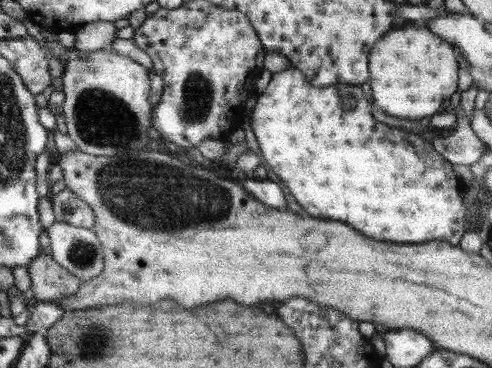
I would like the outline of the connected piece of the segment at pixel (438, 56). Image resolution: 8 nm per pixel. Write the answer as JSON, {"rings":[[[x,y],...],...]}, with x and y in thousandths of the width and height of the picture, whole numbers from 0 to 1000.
{"rings":[[[843,60],[841,71],[821,71],[815,82],[789,87],[776,103],[776,120],[768,120],[768,130],[764,122],[760,125],[750,152],[752,217],[748,217],[748,228],[760,239],[756,245],[760,277],[768,283],[768,293],[776,304],[785,304],[789,315],[805,315],[805,321],[823,321],[843,332],[852,332],[866,315],[882,315],[898,293],[898,283],[907,272],[915,272],[919,255],[931,245],[927,141],[919,136],[915,120],[907,120],[896,101],[890,103],[886,90],[870,87],[870,76],[854,82],[850,71],[864,71],[864,65]]]}

